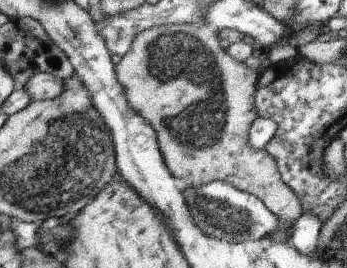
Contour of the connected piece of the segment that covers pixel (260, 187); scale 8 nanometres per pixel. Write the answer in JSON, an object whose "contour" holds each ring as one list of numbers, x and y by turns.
{"contour":[[190,24,184,25,168,25,167,27,153,27,135,36,128,51,123,54,119,62,114,64,114,75,117,82,123,89,123,96,125,97,127,106,136,114,139,115,151,128,155,131,156,141,159,152,164,160,168,171,177,179,181,189,200,187,206,185,211,181,223,181,236,189,246,193,251,193,251,196,256,196,267,207,269,212,274,213,277,219,284,222,284,228,278,229,269,238,275,242,285,242,287,240,286,228,291,227,294,220,301,214,300,202,295,196,295,193,286,186,280,179,279,171,276,170,274,159,269,156,265,149,251,148,248,145,248,130,255,117,258,116,254,107,254,90,258,79,258,74,253,69,249,69,244,63,233,60,225,51,219,46,218,31,209,26,194,27]]}

